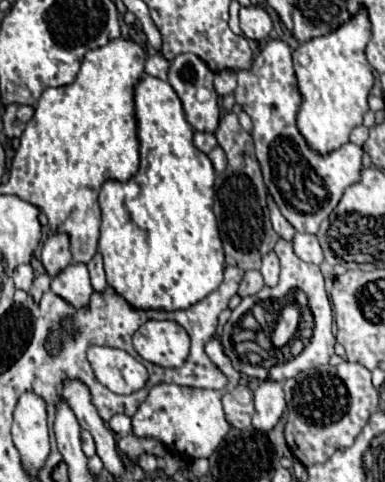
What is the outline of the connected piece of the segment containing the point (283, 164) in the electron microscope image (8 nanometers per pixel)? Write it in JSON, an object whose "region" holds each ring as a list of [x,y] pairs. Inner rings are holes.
{"region":[[[267,41],[265,49],[255,57],[251,71],[237,73],[235,103],[253,121],[255,155],[259,159],[265,185],[279,205],[285,219],[303,233],[317,233],[319,223],[329,217],[337,207],[347,187],[361,179],[363,149],[347,143],[343,149],[319,157],[307,149],[303,137],[299,137],[295,125],[295,113],[299,109],[299,91],[295,89],[295,73],[291,61],[291,49],[283,41]],[[319,179],[327,191],[319,191]],[[331,189],[331,193],[329,193]]]}

